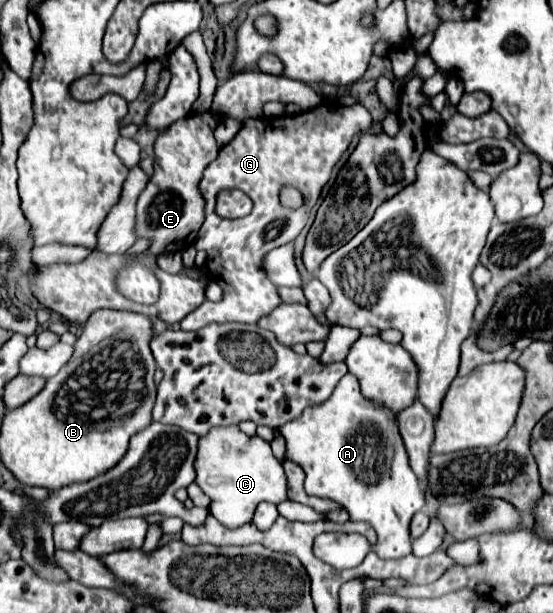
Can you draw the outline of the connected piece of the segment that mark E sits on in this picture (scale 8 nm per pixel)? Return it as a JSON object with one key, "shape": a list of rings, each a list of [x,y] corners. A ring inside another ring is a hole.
{"shape":[[[213,112],[185,116],[155,142],[155,172],[137,200],[137,238],[149,240],[147,254],[163,254],[169,250],[181,250],[183,244],[191,244],[203,224],[203,198],[199,194],[199,178],[209,162],[217,158],[217,142],[213,130],[217,116]]]}

